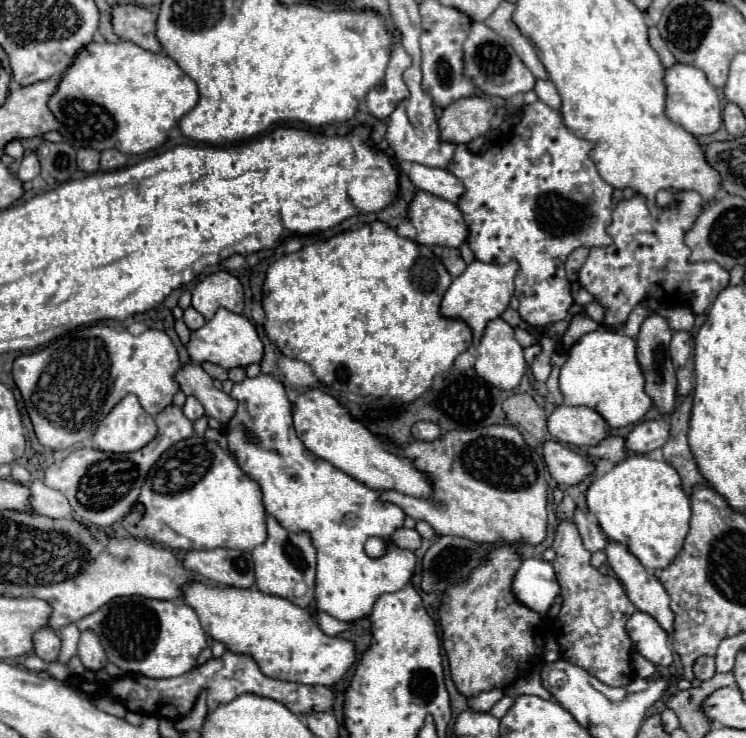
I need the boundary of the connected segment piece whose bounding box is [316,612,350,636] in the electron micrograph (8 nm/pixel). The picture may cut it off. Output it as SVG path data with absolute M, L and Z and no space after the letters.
M316 612L316 618L318 618L318 624L320 624L322 632L330 634L330 636L338 636L340 632L344 632L350 626L350 622L340 622L340 620L324 614L324 612Z

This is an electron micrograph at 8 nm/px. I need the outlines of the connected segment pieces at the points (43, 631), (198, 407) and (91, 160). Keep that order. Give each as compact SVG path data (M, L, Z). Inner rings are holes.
M40 628L38 632L34 632L32 636L32 642L34 642L34 652L46 660L46 662L54 662L56 656L58 656L58 636L54 630L50 628Z
M188 396L186 404L184 404L184 414L186 414L186 418L188 418L188 420L196 422L198 418L202 418L202 416L204 416L204 406L202 406L194 396Z
M92 148L78 150L78 168L84 172L96 172L100 166L100 152Z

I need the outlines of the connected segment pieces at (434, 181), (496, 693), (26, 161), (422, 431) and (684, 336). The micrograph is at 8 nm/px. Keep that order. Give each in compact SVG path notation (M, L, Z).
M412 164L408 178L416 188L420 188L432 196L444 198L448 202L454 202L454 204L458 202L458 198L462 196L462 190L464 190L460 180L444 168L428 168L422 164Z
M488 690L488 692L482 692L482 694L478 694L478 696L474 696L474 698L468 698L468 706L472 708L472 710L478 710L478 712L488 712L492 706L494 706L494 702L498 702L498 698L502 698L502 690Z
M28 154L22 158L20 162L20 170L18 170L18 178L20 180L34 180L36 176L40 174L40 164L38 164L38 158L36 154Z
M416 422L412 426L412 436L416 440L426 440L426 442L432 442L440 436L440 426L434 424L434 422Z
M674 332L672 342L670 342L670 358L676 368L682 368L690 362L694 350L694 342L688 332Z

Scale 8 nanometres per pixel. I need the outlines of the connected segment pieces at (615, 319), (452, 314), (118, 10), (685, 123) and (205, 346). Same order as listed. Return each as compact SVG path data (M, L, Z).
M660 190L656 204L662 206L662 212L658 216L652 216L642 194L634 194L630 200L620 200L612 212L612 224L606 228L606 232L612 238L612 244L604 248L592 248L586 262L582 264L578 272L578 282L606 310L602 324L610 330L620 330L626 324L626 318L632 312L632 308L646 298L654 298L662 302L662 296L676 296L684 300L690 296L692 312L704 314L714 302L718 290L728 286L730 272L722 268L718 262L692 262L690 264L688 260L690 248L684 244L684 234L694 226L698 214L704 210L702 196L694 190Z
M510 260L508 264L484 264L484 262L470 262L468 268L456 276L446 290L442 304L440 304L440 314L444 318L458 318L464 320L474 334L474 344L480 342L484 328L490 320L498 318L510 302L510 296L514 294L514 276L518 272L518 262Z
M124 4L114 6L112 26L122 40L130 40L150 52L162 52L162 44L156 38L156 18L158 14L154 14L154 10Z
M676 62L672 68L664 74L664 86L666 86L666 116L674 124L682 126L686 132L694 136L706 136L716 132L722 126L722 108L716 88L708 82L706 74L690 64Z
M222 308L202 328L192 330L190 342L186 344L186 350L188 350L188 356L192 358L192 362L196 362L196 364L212 362L212 364L218 364L228 370L228 368L236 368L236 366L246 368L252 362L260 362L264 346L256 334L256 328L252 326L252 322L246 316L234 314L226 308Z

